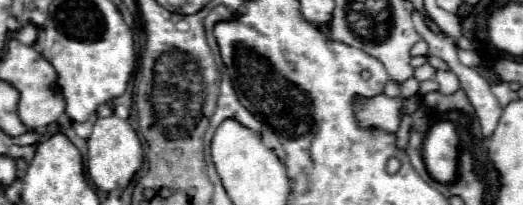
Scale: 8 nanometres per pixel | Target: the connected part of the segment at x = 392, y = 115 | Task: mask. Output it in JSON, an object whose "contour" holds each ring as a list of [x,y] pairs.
{"contour":[[[383,94],[379,96],[355,96],[353,110],[357,116],[357,122],[363,130],[383,130],[383,132],[397,132],[399,128],[399,116],[401,108],[405,108],[409,114],[417,108],[419,98],[413,96],[409,100],[401,98],[387,98]]]}

